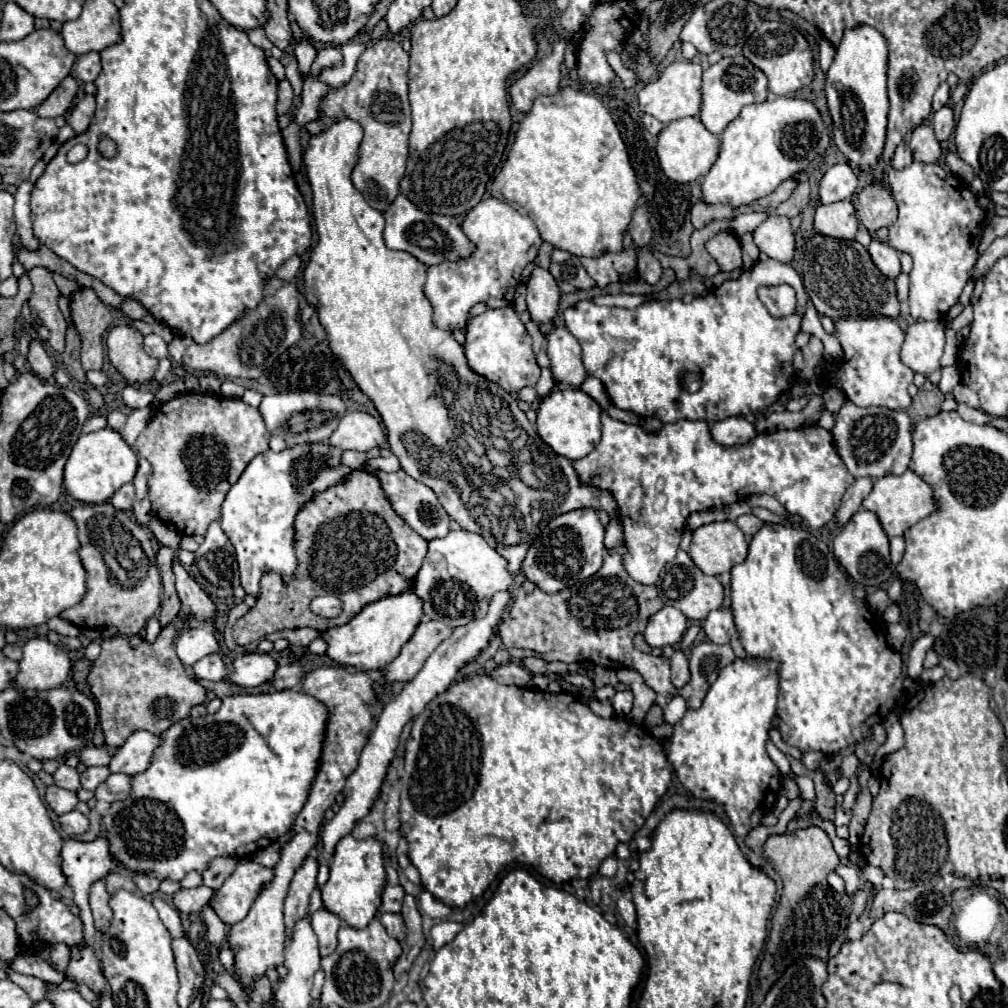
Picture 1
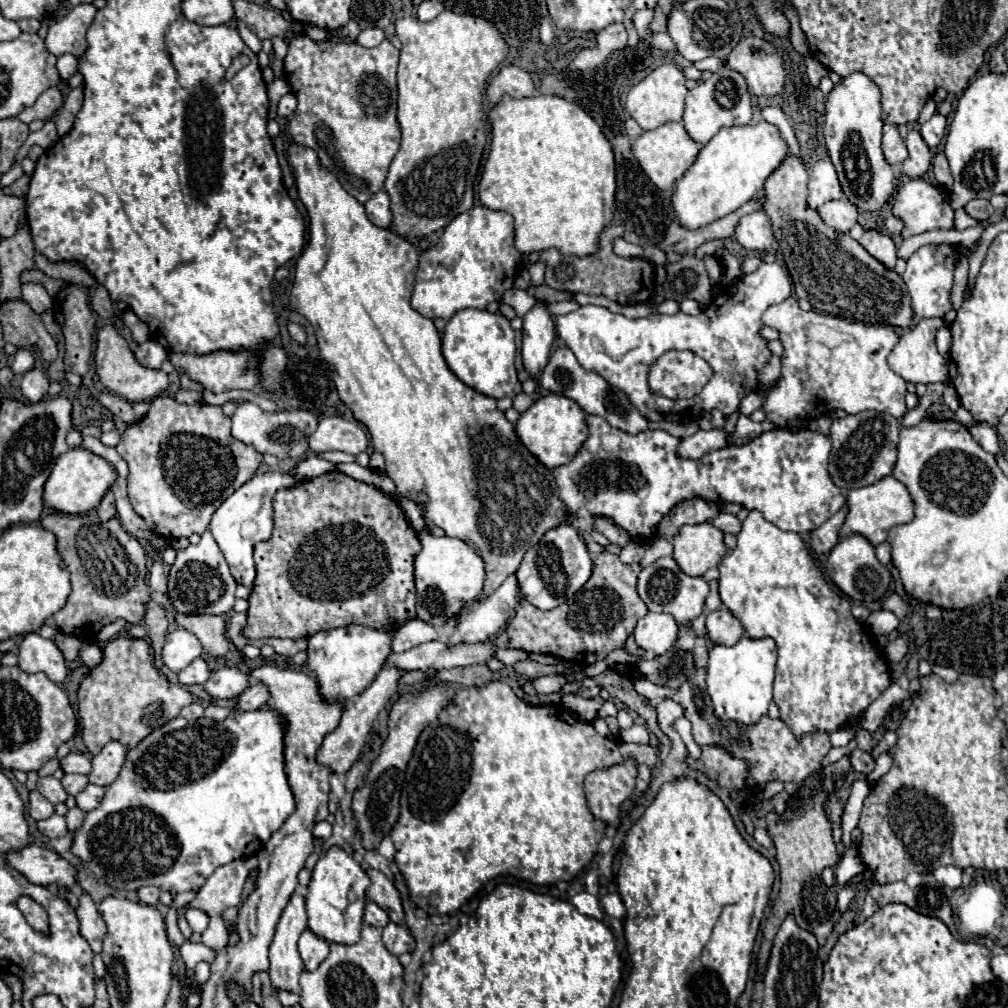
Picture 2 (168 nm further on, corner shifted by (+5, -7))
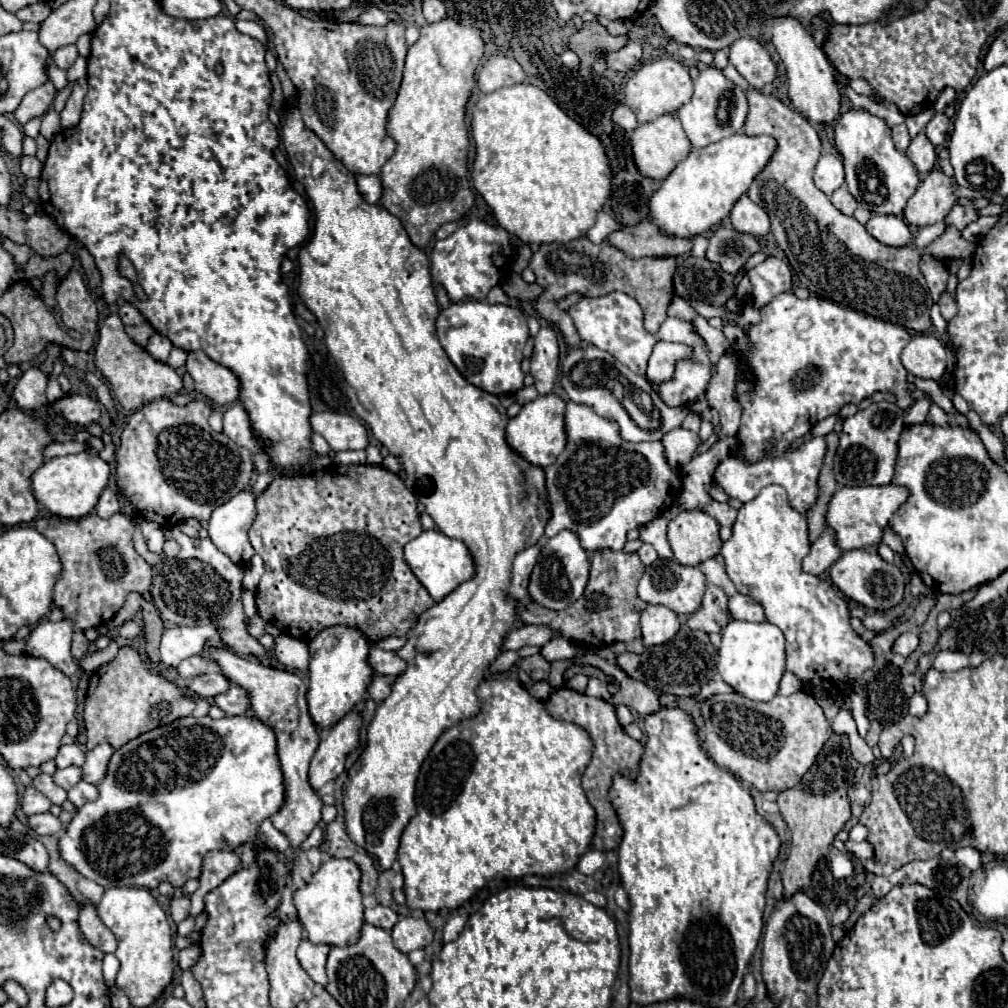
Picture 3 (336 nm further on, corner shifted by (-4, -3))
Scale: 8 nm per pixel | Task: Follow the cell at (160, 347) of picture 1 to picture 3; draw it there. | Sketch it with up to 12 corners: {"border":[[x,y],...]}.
{"border":[[152,334],[146,352],[166,362],[172,342],[162,334]]}

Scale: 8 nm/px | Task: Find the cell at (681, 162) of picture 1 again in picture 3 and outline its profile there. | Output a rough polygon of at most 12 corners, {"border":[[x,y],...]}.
{"border":[[674,114],[632,134],[636,166],[660,182],[692,144]]}

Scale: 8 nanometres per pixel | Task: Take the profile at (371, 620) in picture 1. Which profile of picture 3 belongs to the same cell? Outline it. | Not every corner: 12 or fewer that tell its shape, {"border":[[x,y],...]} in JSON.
{"border":[[330,626],[310,644],[308,708],[322,728],[364,700],[374,642]]}

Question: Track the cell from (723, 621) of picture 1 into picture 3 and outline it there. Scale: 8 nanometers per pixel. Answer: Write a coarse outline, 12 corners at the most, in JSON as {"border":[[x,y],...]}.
{"border":[[734,594],[728,612],[734,620],[764,622],[764,610],[750,596]]}

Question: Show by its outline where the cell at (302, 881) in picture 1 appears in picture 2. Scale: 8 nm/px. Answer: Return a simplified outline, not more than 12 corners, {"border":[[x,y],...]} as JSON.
{"border":[[291,896],[269,946],[269,984],[299,994],[305,900]]}

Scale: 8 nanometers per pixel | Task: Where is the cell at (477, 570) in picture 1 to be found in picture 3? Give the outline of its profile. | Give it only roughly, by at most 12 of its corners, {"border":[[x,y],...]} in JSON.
{"border":[[426,530],[404,546],[434,602],[476,576],[462,540]]}

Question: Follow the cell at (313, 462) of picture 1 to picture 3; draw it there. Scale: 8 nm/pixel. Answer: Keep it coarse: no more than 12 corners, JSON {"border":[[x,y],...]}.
{"border":[[242,490],[208,520],[210,540],[246,568],[254,556],[248,530],[252,490]]}

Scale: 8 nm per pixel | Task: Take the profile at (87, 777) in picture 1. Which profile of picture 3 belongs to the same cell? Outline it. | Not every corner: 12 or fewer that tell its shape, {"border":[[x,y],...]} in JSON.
{"border":[[72,766],[54,772],[58,786],[70,790],[82,780],[82,770]]}

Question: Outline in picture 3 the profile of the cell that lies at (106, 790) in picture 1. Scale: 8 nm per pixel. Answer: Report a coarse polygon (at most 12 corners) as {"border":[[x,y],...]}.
{"border":[[88,782],[68,790],[68,800],[80,808],[98,798],[98,786]]}

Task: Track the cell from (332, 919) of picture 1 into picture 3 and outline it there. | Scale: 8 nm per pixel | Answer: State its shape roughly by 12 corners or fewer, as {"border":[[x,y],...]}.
{"border":[[302,940],[298,960],[318,986],[328,982],[324,970],[328,944]]}

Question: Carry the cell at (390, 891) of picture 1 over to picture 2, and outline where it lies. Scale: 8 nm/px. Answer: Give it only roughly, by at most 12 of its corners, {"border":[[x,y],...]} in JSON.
{"border":[[375,902],[365,904],[363,920],[375,928],[383,928],[389,916]]}

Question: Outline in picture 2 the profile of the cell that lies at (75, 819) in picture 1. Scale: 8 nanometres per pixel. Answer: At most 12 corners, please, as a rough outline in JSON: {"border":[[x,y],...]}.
{"border":[[53,814],[37,822],[37,830],[47,838],[67,834],[63,816]]}

